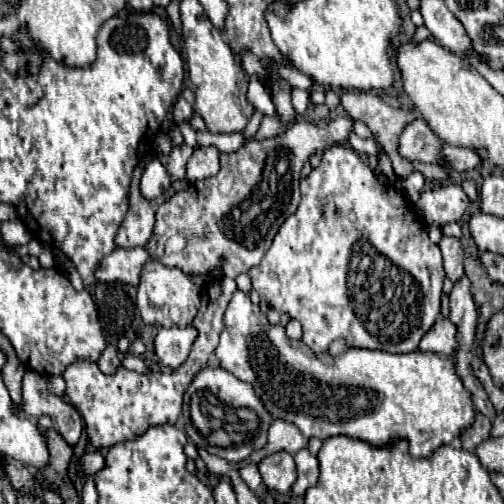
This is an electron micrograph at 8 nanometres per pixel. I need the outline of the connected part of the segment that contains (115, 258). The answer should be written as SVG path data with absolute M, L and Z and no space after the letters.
M116 247L108 257L102 259L102 263L96 271L96 279L138 285L142 267L148 259L150 257L148 257L148 251L144 247L134 247L134 249Z

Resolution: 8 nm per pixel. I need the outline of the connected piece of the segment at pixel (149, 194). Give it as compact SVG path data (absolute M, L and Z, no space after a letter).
M158 159L150 161L140 179L142 197L152 201L152 199L160 197L168 187L170 187L170 177L168 177L168 171L164 169L164 165Z

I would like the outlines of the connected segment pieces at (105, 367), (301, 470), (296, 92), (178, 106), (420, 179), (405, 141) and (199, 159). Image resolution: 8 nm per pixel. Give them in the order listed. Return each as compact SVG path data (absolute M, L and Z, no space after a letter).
M106 345L106 349L102 351L100 359L98 359L98 367L102 373L114 373L120 367L120 355L118 349L114 345Z
M302 449L294 455L296 461L296 483L292 485L294 495L304 495L310 487L316 485L318 481L318 461L314 455L310 455L308 449Z
M293 88L291 97L295 111L299 114L305 112L308 107L309 93L305 90Z
M180 95L178 101L174 103L174 119L176 119L176 123L190 121L190 117L192 117L192 113L194 113L192 107L194 107L194 103L192 103L188 97Z
M414 171L410 177L406 177L406 179L402 179L402 185L400 185L400 191L402 191L402 195L404 195L404 199L408 201L408 203L416 203L418 201L418 197L420 197L420 191L424 189L424 175L420 173L420 171Z
M418 117L400 133L398 153L408 161L420 163L440 163L440 145L442 141L432 133L428 123Z
M196 147L194 155L190 157L188 167L186 167L186 171L188 171L186 179L190 183L194 183L194 181L208 179L208 177L216 175L220 169L218 157L220 157L220 151L216 147Z

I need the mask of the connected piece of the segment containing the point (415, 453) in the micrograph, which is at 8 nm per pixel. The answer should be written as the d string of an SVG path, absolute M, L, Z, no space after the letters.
M242 291L234 293L224 313L224 331L220 333L216 359L222 369L254 387L272 419L282 419L296 425L308 439L316 437L324 441L334 435L346 435L366 441L372 447L388 447L396 441L408 439L412 457L428 457L440 445L460 437L460 433L474 423L472 397L452 369L452 357L420 351L394 355L360 347L348 347L336 357L330 357L328 351L314 355L306 343L288 339L282 325L270 325L266 315L260 313L260 309L254 307L250 297L246 297Z

